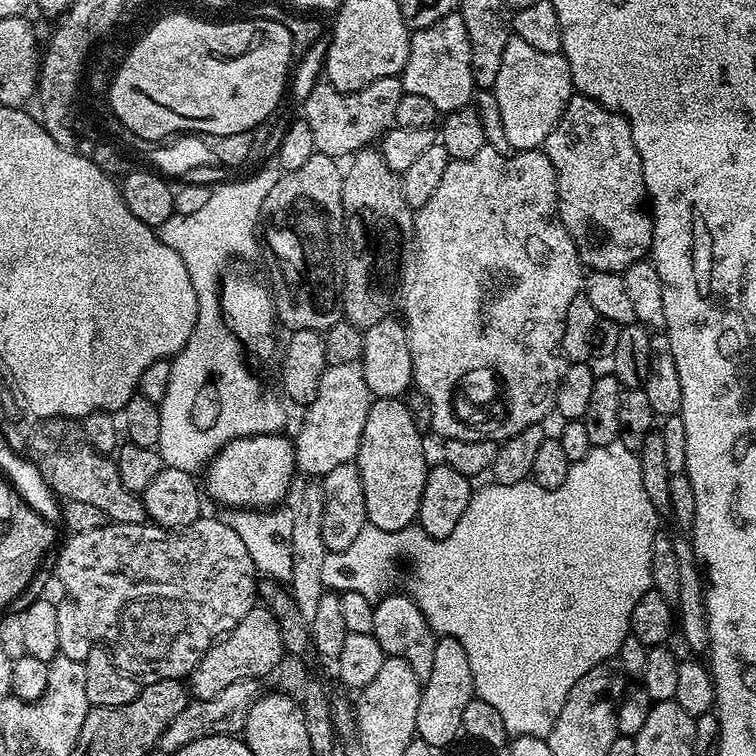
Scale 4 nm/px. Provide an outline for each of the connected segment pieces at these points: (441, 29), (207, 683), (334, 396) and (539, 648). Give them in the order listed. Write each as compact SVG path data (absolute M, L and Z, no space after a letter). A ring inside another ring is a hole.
M459 11L446 14L446 18L438 18L438 22L411 33L402 79L405 92L427 98L436 107L437 113L469 107L474 96L470 38L466 34L466 22L462 22Z
M257 606L246 614L242 622L222 640L217 640L194 666L187 677L186 684L191 695L197 700L214 698L226 690L226 686L239 680L260 680L264 676L271 677L280 664L281 656L285 655L282 634L278 628L276 615L267 606Z
M358 362L328 365L322 374L322 382L318 382L318 398L307 405L305 412L308 413L294 435L297 469L301 473L305 472L308 478L322 478L334 470L334 466L353 463L360 449L366 414L370 414L373 399Z
M619 442L591 448L586 458L573 460L568 465L566 482L557 488L543 488L533 484L531 479L517 484L498 484L488 482L485 488L477 487L473 491L470 502L466 506L466 514L458 518L458 526L446 538L435 540L430 538L418 526L403 528L397 532L378 530L378 526L365 524L364 528L341 552L328 552L322 562L322 582L325 589L337 594L353 592L362 594L367 600L375 601L389 591L388 583L392 580L392 563L395 560L408 560L407 595L424 611L426 622L437 637L449 636L462 642L462 650L466 650L466 658L470 658L470 670L474 674L474 682L478 689L479 699L490 702L502 722L506 722L509 737L542 736L548 737L554 722L558 722L558 714L562 714L562 706L566 706L566 698L570 690L574 690L574 682L582 678L582 674L590 674L590 670L607 665L611 658L619 657L620 647L624 639L630 635L632 615L638 606L638 598L653 587L652 584L652 547L656 544L656 508L646 498L646 489L642 487L642 466L637 453L626 450Z

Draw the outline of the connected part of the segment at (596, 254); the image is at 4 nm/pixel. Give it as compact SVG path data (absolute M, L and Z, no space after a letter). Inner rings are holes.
M573 94L562 118L550 130L542 145L556 171L556 201L560 221L576 241L581 265L598 272L623 273L635 260L643 260L652 251L652 213L644 185L644 163L634 146L632 127L626 117L612 112L594 98ZM600 235L604 244L592 244L591 236Z

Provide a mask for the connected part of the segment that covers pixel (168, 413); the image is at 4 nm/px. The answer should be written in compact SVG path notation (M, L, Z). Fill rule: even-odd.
M260 172L257 176L252 176L249 180L232 180L229 184L215 185L212 188L209 200L198 209L194 214L182 214L177 216L173 214L170 218L166 218L166 222L161 224L158 231L162 242L166 242L166 246L170 246L170 250L174 250L174 254L178 254L178 258L182 258L182 262L186 262L186 270L190 270L190 282L194 282L194 294L198 298L198 316L196 318L196 325L190 334L190 338L186 342L186 346L178 355L171 357L170 376L166 385L165 396L162 397L158 403L160 409L160 417L162 418L162 434L160 435L160 443L158 451L160 458L164 462L164 467L173 468L174 470L186 470L187 472L196 474L207 465L208 461L216 455L220 449L226 447L230 442L234 442L238 438L246 438L247 436L261 436L262 434L280 434L284 429L284 408L271 396L268 392L260 392L260 380L254 373L248 369L249 357L246 355L246 349L241 344L239 338L232 333L231 328L224 320L224 315L220 313L220 282L218 277L221 275L224 263L227 262L231 256L248 256L256 248L256 236L258 240L258 225L261 223L260 211L262 210L262 202L266 198L266 194L270 194L270 186L274 186L277 173Z

